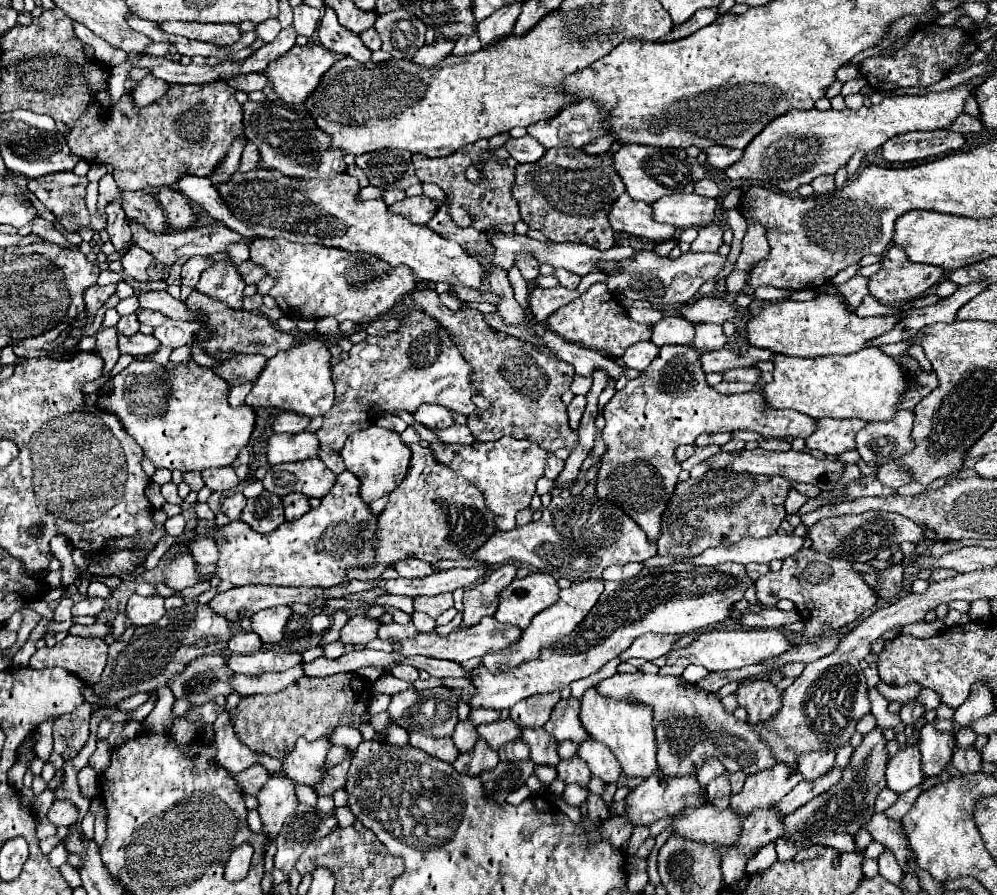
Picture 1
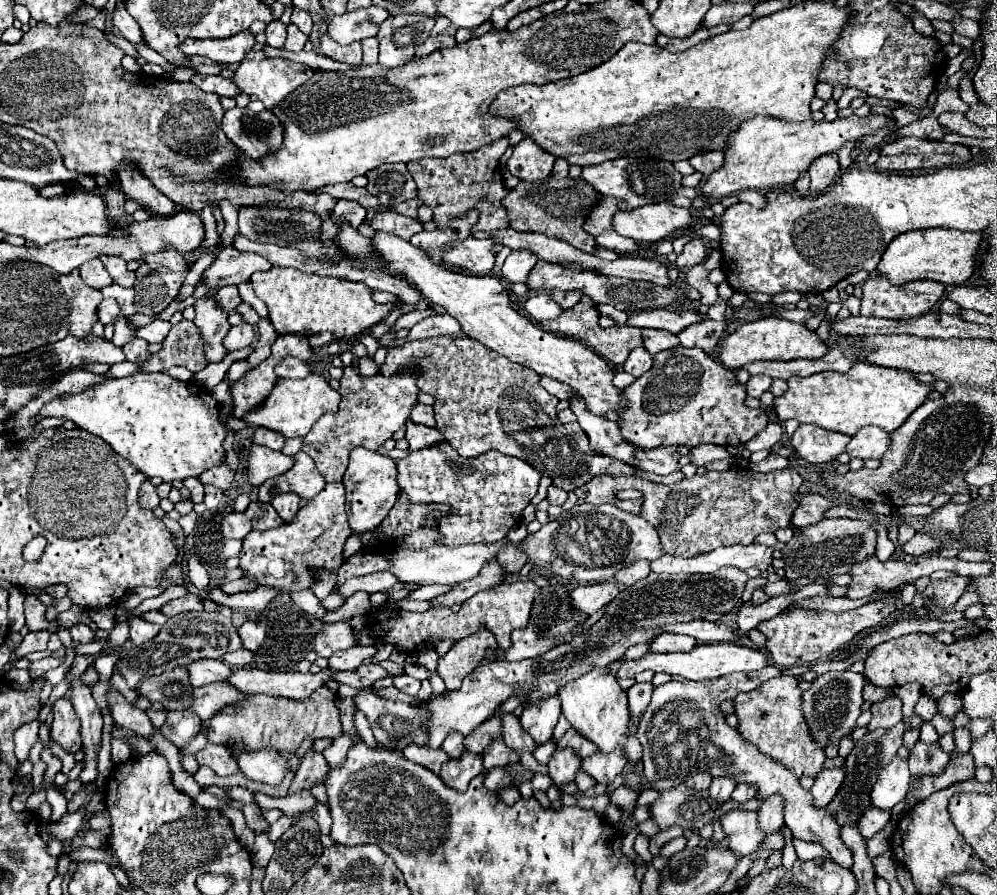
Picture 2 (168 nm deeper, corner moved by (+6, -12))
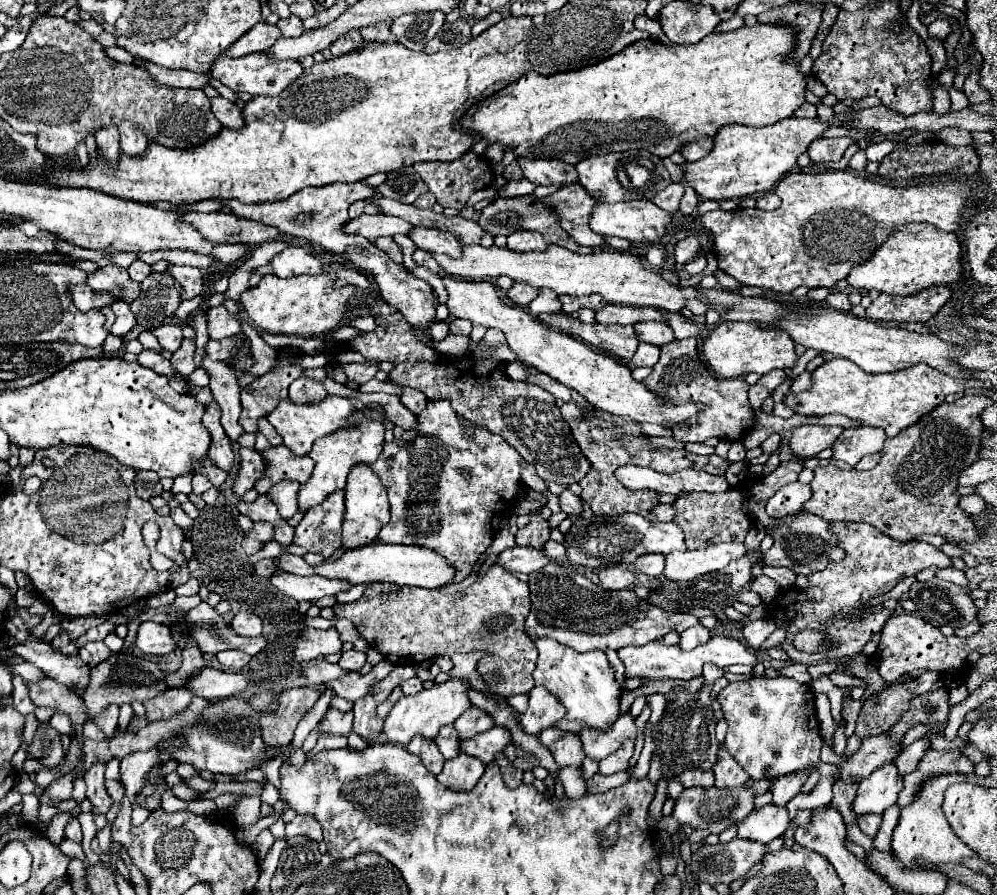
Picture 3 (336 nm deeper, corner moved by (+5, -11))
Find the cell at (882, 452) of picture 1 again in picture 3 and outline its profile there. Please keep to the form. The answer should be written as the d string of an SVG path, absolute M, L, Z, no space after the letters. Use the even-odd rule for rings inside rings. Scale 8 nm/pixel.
M861 425L861 427L845 429L833 445L833 455L835 455L835 459L855 465L863 455L883 449L885 439L887 439L885 431L879 427Z

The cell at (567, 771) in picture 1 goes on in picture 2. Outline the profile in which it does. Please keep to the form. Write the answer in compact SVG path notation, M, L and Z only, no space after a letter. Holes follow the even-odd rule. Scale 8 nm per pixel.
M556 750L548 762L550 778L560 788L566 782L574 782L574 774L578 772L582 760L572 750Z

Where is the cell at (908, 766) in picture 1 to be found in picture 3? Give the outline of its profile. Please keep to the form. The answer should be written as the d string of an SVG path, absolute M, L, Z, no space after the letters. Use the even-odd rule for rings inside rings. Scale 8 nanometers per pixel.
M885 763L859 783L857 797L853 801L853 811L857 815L883 813L897 803L901 785L903 777L901 773L897 773L897 767L893 763Z

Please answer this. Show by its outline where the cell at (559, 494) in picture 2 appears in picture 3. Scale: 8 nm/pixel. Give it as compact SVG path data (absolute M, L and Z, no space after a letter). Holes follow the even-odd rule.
M569 489L559 495L559 503L561 503L561 509L571 517L577 517L581 513L581 499L573 495Z

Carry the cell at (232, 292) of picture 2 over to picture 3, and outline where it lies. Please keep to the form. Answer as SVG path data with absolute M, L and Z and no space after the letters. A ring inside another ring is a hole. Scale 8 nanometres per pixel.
M225 305L209 307L207 315L209 315L209 339L225 339L241 333L239 321L233 315L229 315Z

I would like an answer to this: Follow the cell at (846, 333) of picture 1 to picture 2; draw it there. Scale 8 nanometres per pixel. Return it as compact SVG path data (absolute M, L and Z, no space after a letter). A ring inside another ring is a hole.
M762 318L756 322L740 324L730 336L720 342L718 360L728 370L740 370L742 366L756 360L796 360L796 358L820 358L828 352L826 342L822 342L804 324L782 320L782 318Z

